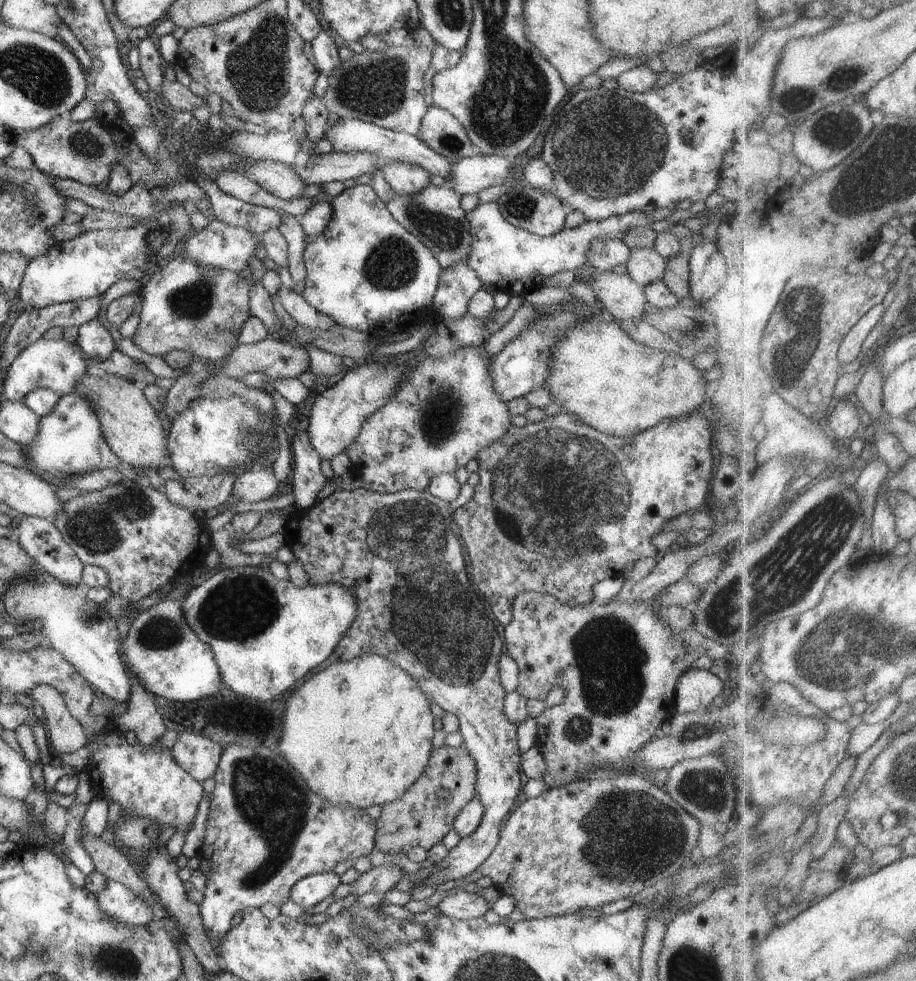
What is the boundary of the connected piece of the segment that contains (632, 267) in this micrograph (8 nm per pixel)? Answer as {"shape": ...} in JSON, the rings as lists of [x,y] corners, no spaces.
{"shape":[[[632,247],[625,264],[630,278],[645,287],[663,278],[666,259],[662,258],[654,248]]]}

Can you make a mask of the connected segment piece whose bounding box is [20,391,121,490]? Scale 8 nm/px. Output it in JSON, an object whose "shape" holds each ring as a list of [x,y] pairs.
{"shape":[[[76,391],[60,394],[60,396],[52,412],[49,412],[46,416],[39,417],[38,430],[33,443],[20,446],[23,454],[27,455],[32,466],[31,470],[27,471],[32,471],[38,478],[44,479],[51,485],[57,485],[54,486],[57,490],[59,488],[68,488],[68,484],[61,486],[63,484],[62,481],[74,475],[81,475],[102,469],[116,470],[121,462],[104,440],[104,435],[101,433],[100,424],[91,403]]]}

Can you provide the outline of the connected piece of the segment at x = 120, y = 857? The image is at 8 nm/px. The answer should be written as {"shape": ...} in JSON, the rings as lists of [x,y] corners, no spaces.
{"shape":[[[84,826],[80,829],[79,840],[92,858],[95,870],[102,876],[132,889],[136,896],[143,898],[151,907],[163,908],[148,883],[140,877],[138,868],[128,861],[123,852],[106,843],[100,835],[89,833]]]}

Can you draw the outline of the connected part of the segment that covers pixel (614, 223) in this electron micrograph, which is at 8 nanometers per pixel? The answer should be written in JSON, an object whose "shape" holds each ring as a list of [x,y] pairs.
{"shape":[[[496,202],[479,203],[474,210],[466,213],[466,220],[471,224],[471,250],[464,261],[476,272],[482,283],[493,284],[498,291],[521,297],[542,287],[544,278],[563,270],[576,272],[582,269],[587,262],[589,242],[595,238],[623,239],[630,229],[649,227],[655,222],[649,213],[631,212],[611,216],[603,221],[586,221],[572,230],[564,227],[549,237],[539,237],[526,229],[512,226],[502,216]]]}

